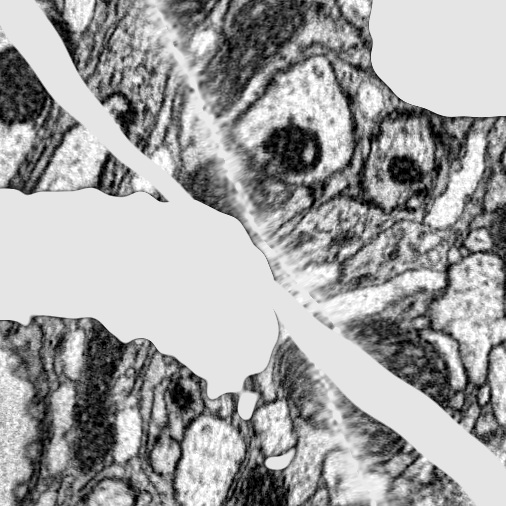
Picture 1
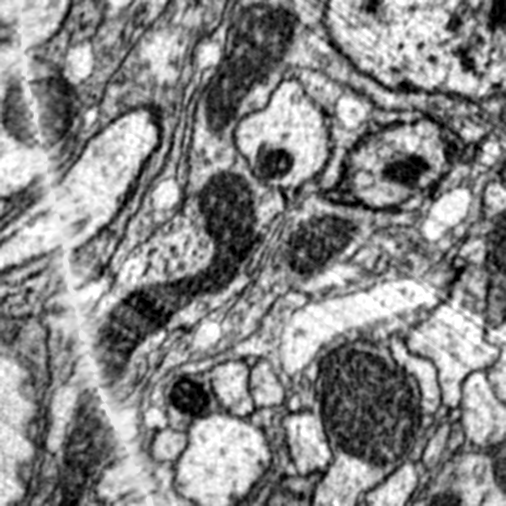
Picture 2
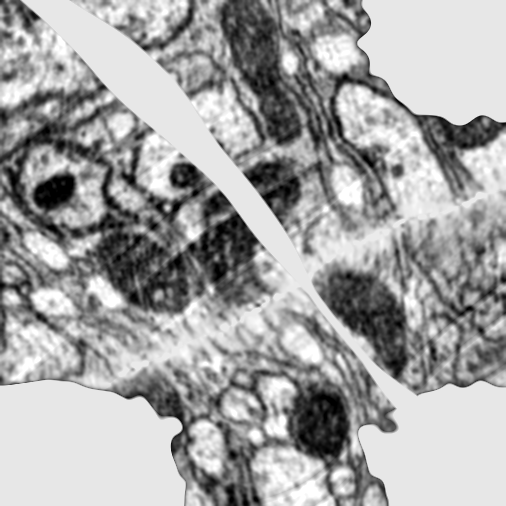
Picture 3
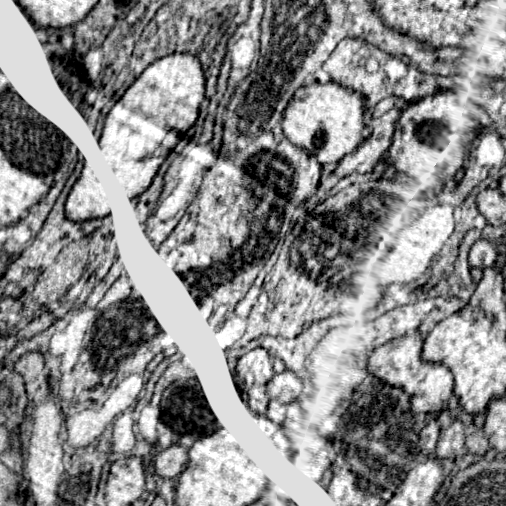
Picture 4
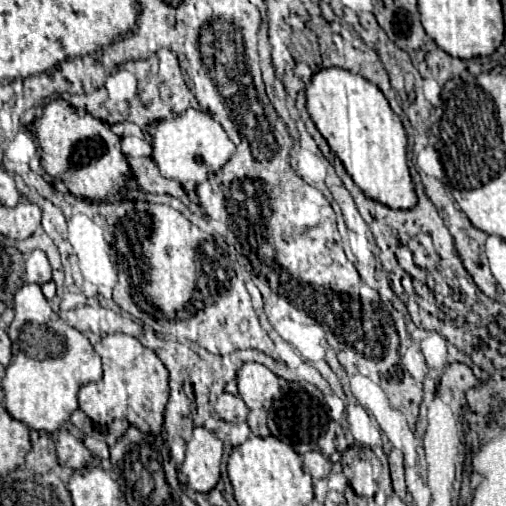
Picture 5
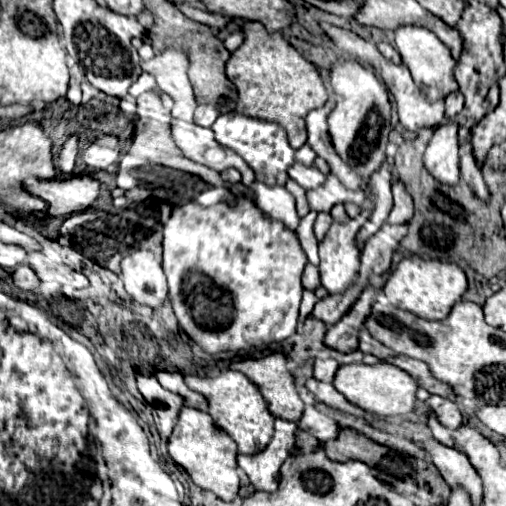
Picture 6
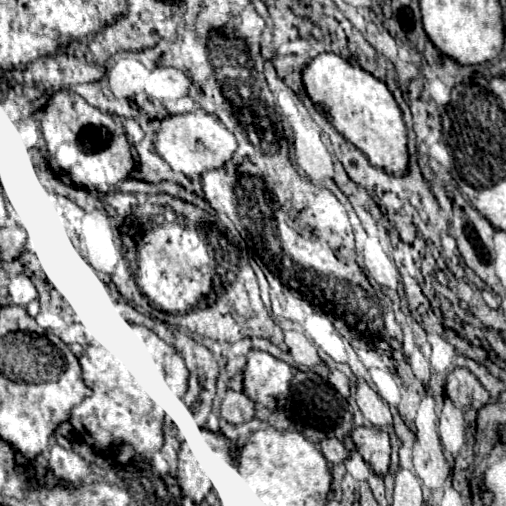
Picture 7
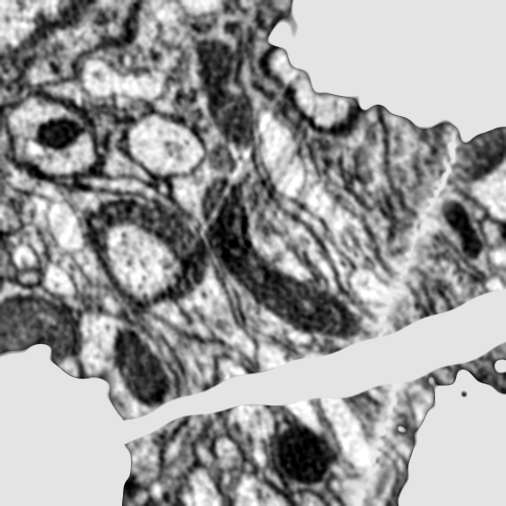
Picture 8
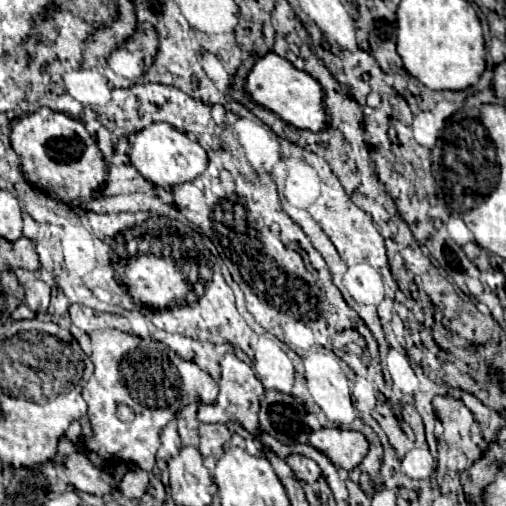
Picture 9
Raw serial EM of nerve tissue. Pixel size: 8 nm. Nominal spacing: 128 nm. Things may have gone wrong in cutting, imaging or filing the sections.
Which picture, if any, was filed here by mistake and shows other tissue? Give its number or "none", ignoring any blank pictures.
6

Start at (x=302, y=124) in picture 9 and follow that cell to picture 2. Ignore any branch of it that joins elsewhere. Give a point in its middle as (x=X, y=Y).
(x=100, y=181)

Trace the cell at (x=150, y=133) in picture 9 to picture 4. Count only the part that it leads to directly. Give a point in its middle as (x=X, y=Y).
(x=326, y=118)

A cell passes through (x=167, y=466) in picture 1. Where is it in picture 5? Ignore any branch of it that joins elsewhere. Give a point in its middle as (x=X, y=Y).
(x=318, y=466)

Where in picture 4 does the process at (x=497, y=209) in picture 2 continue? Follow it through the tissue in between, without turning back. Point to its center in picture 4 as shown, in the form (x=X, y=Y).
(x=493, y=206)

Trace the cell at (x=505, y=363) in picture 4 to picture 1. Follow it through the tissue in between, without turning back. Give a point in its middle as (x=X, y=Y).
(x=471, y=313)

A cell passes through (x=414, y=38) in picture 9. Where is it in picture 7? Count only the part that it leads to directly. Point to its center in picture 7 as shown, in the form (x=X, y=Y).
(x=462, y=16)

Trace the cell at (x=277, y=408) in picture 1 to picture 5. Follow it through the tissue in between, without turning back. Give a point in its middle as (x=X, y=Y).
(x=204, y=453)

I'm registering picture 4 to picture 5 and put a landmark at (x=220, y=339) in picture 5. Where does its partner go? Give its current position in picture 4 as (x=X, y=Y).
(x=298, y=323)

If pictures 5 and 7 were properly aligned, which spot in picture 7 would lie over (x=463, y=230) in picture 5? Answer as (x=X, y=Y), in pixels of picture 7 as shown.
(x=475, y=221)

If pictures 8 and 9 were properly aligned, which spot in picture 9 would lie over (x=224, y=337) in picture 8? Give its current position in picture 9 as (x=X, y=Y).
(x=237, y=339)

